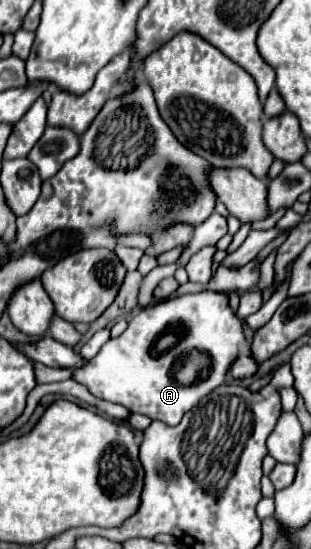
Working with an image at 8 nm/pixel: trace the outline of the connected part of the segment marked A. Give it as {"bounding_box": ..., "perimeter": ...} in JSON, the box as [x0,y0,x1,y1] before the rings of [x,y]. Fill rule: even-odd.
{"bounding_box":[72,288,244,426],"perimeter":[[[208,288],[190,292],[180,298],[162,302],[154,308],[142,308],[130,320],[128,328],[118,336],[110,338],[84,368],[72,372],[72,380],[86,386],[90,394],[100,400],[122,404],[130,412],[144,414],[152,420],[162,420],[168,426],[176,426],[182,416],[196,406],[196,402],[226,382],[228,366],[238,356],[240,344],[244,344],[244,332],[240,318],[234,316],[228,296],[224,292],[212,292]]]}

